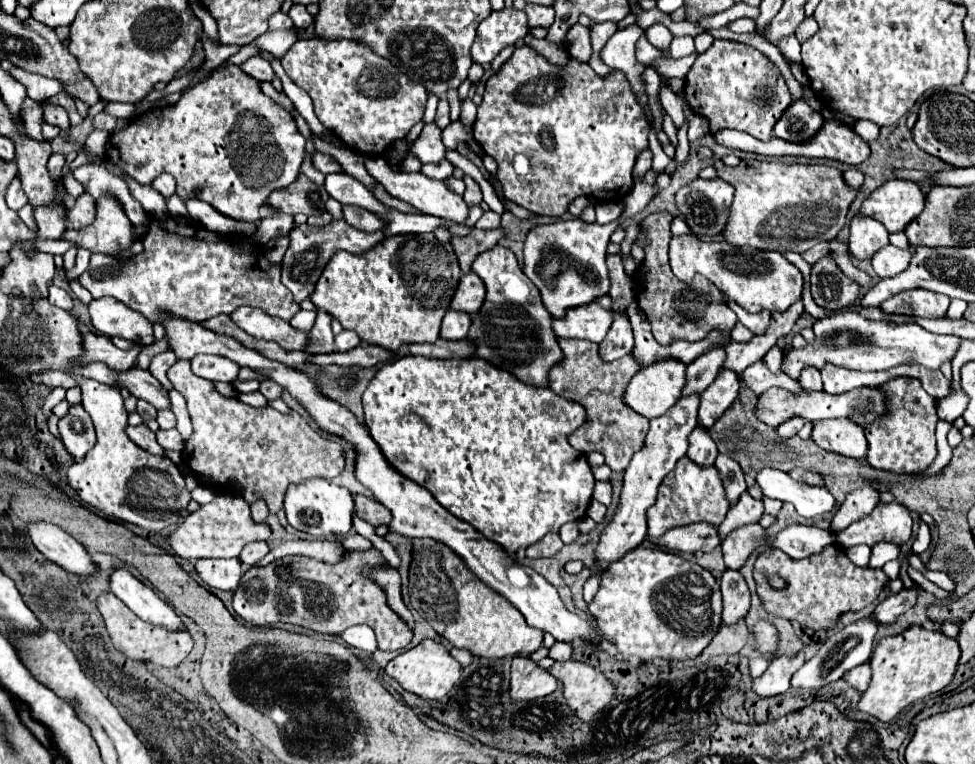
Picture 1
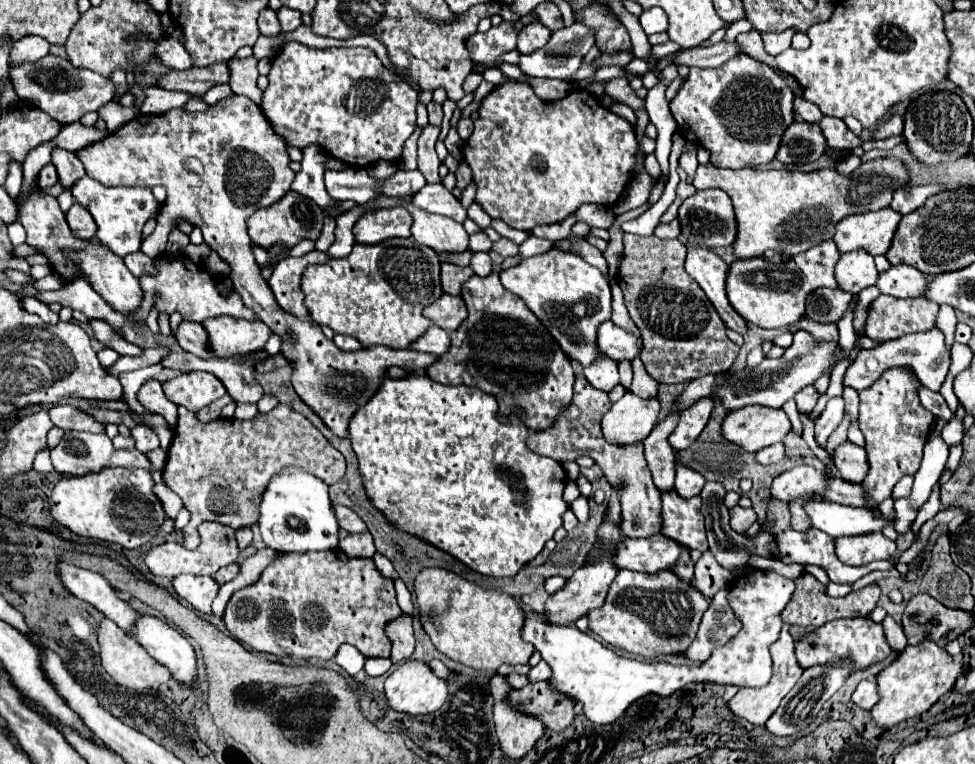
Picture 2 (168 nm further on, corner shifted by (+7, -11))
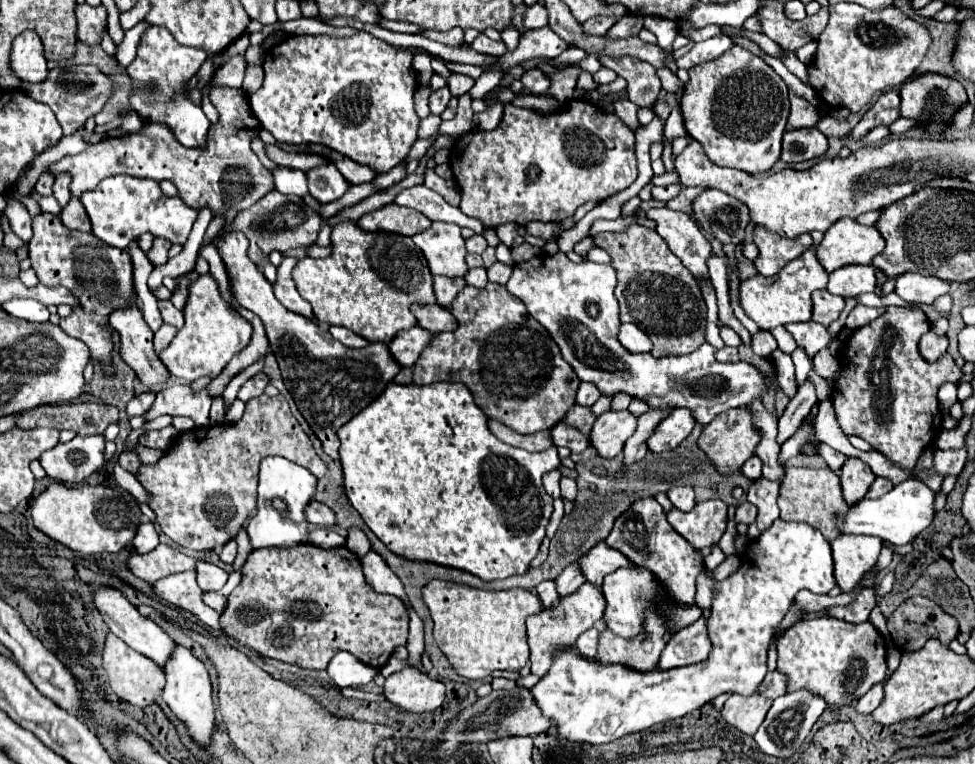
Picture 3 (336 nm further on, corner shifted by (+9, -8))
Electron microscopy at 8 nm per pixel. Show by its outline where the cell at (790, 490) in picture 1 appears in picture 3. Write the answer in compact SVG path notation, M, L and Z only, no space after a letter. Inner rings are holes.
M908 479L896 485L890 493L878 499L862 499L846 511L846 517L838 521L844 533L852 535L874 535L892 545L910 543L920 531L924 531L934 519L934 491L930 491L922 481Z

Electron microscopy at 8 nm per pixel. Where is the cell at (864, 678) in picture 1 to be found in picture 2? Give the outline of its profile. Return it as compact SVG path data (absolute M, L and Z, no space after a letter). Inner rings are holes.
M862 680L854 694L852 694L852 702L856 706L860 706L862 710L870 710L876 702L878 702L878 692L876 692L876 684L870 682L870 680Z

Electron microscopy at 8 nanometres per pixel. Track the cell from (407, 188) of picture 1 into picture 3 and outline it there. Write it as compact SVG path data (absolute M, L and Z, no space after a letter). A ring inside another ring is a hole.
M432 223L428 231L418 233L412 239L416 247L424 253L432 275L444 275L444 277L466 275L468 271L466 247L458 225Z

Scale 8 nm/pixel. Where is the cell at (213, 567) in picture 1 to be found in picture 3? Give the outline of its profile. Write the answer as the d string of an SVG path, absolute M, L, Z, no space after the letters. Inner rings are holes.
M182 571L176 575L164 577L156 581L152 589L158 599L166 601L168 605L180 611L188 611L196 615L200 623L204 623L212 631L220 631L220 623L218 623L220 613L216 613L214 609L202 603L202 591L196 583L196 571Z

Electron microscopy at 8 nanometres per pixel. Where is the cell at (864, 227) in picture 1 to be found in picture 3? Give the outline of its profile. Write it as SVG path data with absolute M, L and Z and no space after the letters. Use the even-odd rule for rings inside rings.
M848 265L830 275L828 291L838 297L854 297L870 293L876 287L874 267L872 265Z

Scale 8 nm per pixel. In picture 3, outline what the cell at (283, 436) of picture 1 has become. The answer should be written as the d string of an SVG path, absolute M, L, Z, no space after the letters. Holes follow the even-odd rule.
M260 395L256 399L250 399L246 403L244 417L238 423L224 423L224 425L210 425L204 429L192 429L182 433L172 451L162 457L154 465L142 465L136 473L136 479L146 489L148 507L156 515L156 523L160 525L162 533L166 533L174 543L192 549L192 551L214 551L220 553L222 547L236 537L238 529L242 527L244 519L256 509L256 485L258 485L258 463L268 455L280 455L286 457L302 467L306 467L316 477L322 477L326 473L326 465L316 455L312 441L302 431L294 415L290 413L288 401L278 397Z

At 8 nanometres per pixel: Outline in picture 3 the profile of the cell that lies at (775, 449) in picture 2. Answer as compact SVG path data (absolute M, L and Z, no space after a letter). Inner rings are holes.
M752 455L752 457L744 463L744 467L740 469L740 473L742 473L746 479L750 479L750 481L760 479L760 477L762 477L762 461L760 461L756 455Z

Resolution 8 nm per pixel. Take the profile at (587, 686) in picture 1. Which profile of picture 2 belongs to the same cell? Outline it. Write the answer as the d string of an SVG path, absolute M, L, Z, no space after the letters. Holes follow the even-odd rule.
M548 680L512 690L510 700L522 712L538 716L550 730L556 732L566 730L576 718L576 702L572 702L572 698L564 698L564 694L556 694L556 690L552 690L552 682Z

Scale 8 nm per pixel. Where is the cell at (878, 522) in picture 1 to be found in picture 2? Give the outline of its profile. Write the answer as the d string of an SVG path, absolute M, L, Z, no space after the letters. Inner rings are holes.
M860 534L856 538L836 538L836 556L850 566L864 566L874 560L890 560L896 554L896 542L880 534Z

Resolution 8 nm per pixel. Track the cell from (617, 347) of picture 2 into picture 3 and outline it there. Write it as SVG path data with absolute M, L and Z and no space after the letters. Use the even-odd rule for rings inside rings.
M624 323L620 327L620 343L632 351L632 353L646 353L652 351L652 341L650 337L646 337L634 323Z

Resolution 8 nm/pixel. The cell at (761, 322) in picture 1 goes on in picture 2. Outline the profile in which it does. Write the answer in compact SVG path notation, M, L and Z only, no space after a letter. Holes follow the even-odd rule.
M702 246L702 248L688 248L684 268L706 292L708 300L714 304L716 312L726 322L726 326L744 336L748 332L748 326L746 326L744 318L730 306L730 302L726 298L724 280L726 280L728 264L722 258L718 258L710 248Z

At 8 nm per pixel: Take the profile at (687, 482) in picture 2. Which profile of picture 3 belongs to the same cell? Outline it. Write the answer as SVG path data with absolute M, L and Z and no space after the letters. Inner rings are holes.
M672 487L668 491L668 499L672 501L672 505L684 513L692 511L696 501L694 501L694 489L692 487Z

